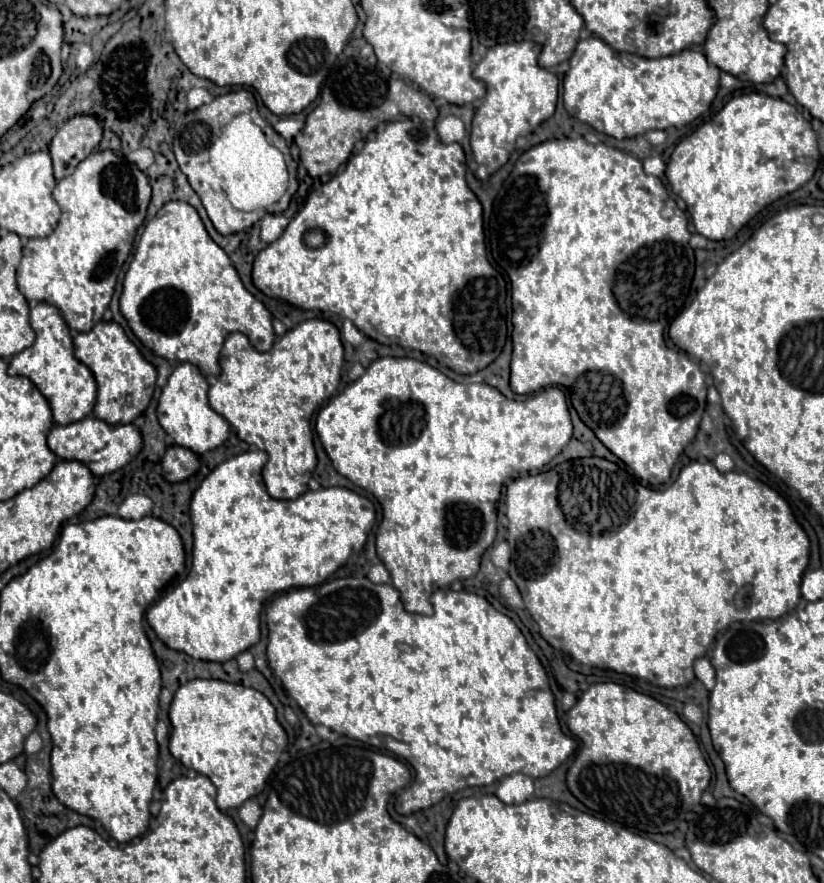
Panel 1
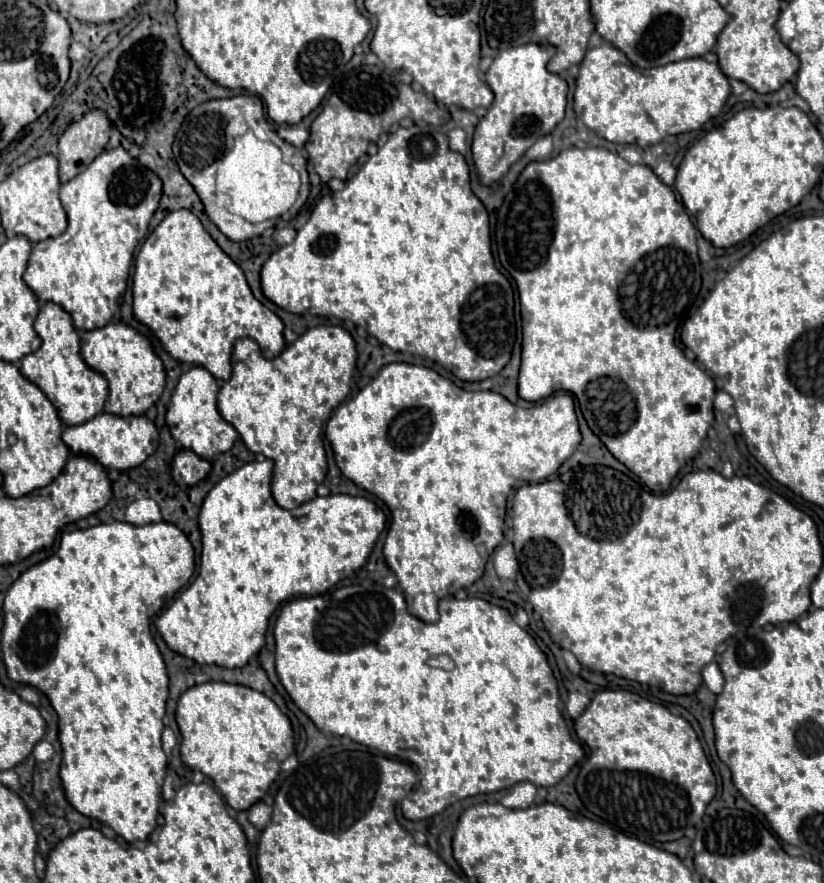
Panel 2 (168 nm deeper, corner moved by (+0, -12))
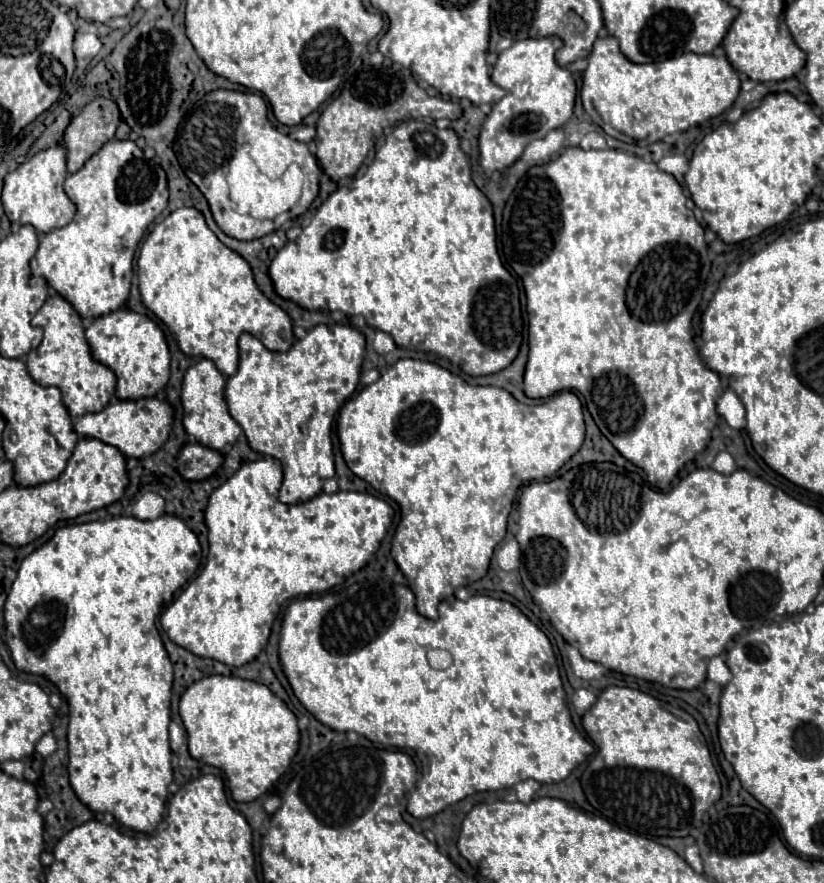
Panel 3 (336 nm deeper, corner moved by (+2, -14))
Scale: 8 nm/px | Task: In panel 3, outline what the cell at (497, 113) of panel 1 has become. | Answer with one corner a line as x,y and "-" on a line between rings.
557,37
521,39
499,53
491,77
505,91
505,97
495,103
481,127
479,157
485,175
513,165
531,141
545,137
551,129
559,129
571,119
577,85
571,71
555,61
555,51
561,45

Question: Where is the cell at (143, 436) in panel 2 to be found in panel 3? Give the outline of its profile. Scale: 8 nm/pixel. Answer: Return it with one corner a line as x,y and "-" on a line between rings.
145,397
145,399
113,399
103,411
99,413
87,413
79,417
75,423
75,431
83,437
101,439
103,443
109,443
117,447
125,457
147,457
155,453
169,437
173,425
173,407
167,401
159,401
157,397

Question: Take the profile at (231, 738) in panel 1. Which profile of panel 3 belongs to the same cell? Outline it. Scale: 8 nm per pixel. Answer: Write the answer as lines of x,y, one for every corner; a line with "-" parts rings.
211,675
195,681
181,695
179,715
189,735
189,753
193,759
201,759
207,765
215,765
225,771
231,787
231,797
239,803
261,797
289,767
299,749
299,727
293,711
267,687
257,681
241,677

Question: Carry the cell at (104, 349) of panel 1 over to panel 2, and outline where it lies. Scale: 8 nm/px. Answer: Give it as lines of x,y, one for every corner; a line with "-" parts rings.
109,323
101,329
85,331
81,335
81,357
109,383
109,397
105,401
105,413
117,417
141,417
155,405
159,393
165,387
165,371
161,359
153,353
149,341
125,323

